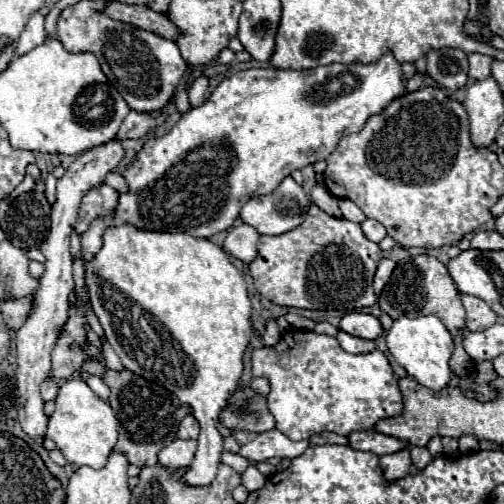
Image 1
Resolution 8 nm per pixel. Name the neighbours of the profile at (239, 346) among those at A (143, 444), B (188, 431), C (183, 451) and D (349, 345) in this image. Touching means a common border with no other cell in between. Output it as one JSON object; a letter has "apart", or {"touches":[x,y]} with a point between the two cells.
{"A":{"touches":[161,386]},"B":{"touches":[198,423]},"C":{"touches":[193,455]},"D":"apart"}

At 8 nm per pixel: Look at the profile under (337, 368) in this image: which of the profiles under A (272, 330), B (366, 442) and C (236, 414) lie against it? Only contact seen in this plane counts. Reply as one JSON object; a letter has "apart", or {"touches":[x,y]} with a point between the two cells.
{"A":{"touches":[276,342]},"B":{"touches":[359,430]},"C":{"touches":[268,406]}}

